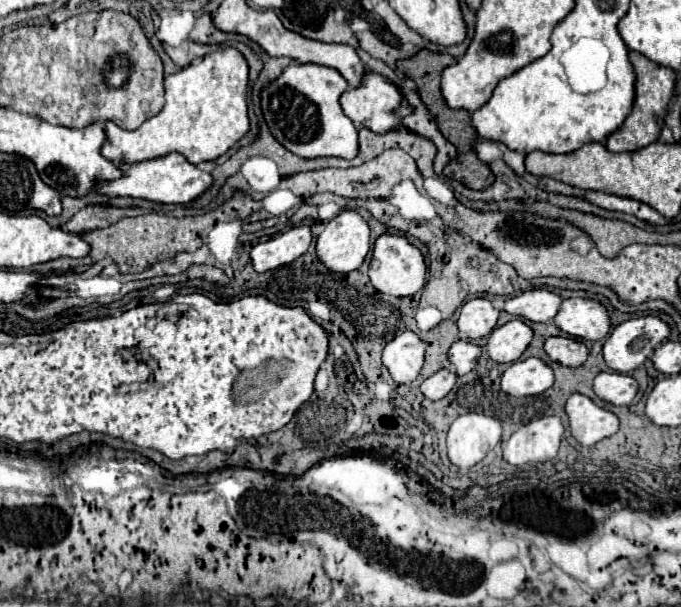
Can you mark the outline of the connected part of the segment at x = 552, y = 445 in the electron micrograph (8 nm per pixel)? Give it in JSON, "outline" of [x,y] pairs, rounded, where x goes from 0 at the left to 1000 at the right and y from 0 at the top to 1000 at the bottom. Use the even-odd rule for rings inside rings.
{"outline":[[[791,687],[750,717],[739,733],[739,756],[756,769],[774,763],[800,763],[818,750],[827,720],[821,687]]]}

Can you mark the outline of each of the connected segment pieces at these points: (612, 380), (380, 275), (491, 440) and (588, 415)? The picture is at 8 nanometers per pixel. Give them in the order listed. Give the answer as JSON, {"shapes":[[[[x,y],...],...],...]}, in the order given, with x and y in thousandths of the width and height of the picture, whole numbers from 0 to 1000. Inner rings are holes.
{"shapes":[[[[880,614],[871,624],[874,651],[897,667],[924,667],[935,647],[938,634],[930,621],[915,614]]],[[[565,384],[551,397],[539,453],[557,483],[568,483],[580,489],[606,489],[624,470],[624,446],[627,440],[624,440],[618,414],[609,404],[604,404],[595,390]]],[[[709,680],[674,684],[656,717],[656,746],[665,766],[689,773],[712,756],[736,727],[736,697]]],[[[841,647],[830,664],[830,680],[836,687],[838,717],[850,733],[868,736],[888,720],[897,720],[909,707],[909,690],[897,677],[874,667],[865,654]]]]}

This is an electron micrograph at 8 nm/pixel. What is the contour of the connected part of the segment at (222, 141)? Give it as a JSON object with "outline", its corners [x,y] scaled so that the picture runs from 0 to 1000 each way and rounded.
{"outline":[[[342,77],[319,81],[298,94],[292,104],[280,104],[257,124],[242,127],[242,176],[233,189],[216,196],[204,213],[186,216],[172,209],[169,203],[157,203],[157,236],[148,245],[148,255],[166,269],[204,269],[231,259],[242,259],[245,252],[266,252],[280,269],[313,265],[330,255],[351,229],[366,219],[366,186],[363,186],[363,137],[366,137],[366,104],[354,84]]]}

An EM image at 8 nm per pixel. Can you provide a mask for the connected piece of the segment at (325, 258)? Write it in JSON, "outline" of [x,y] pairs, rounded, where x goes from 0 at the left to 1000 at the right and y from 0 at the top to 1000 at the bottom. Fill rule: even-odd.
{"outline":[[[504,348],[465,390],[465,423],[489,450],[515,450],[542,417],[542,374],[524,348]]]}

